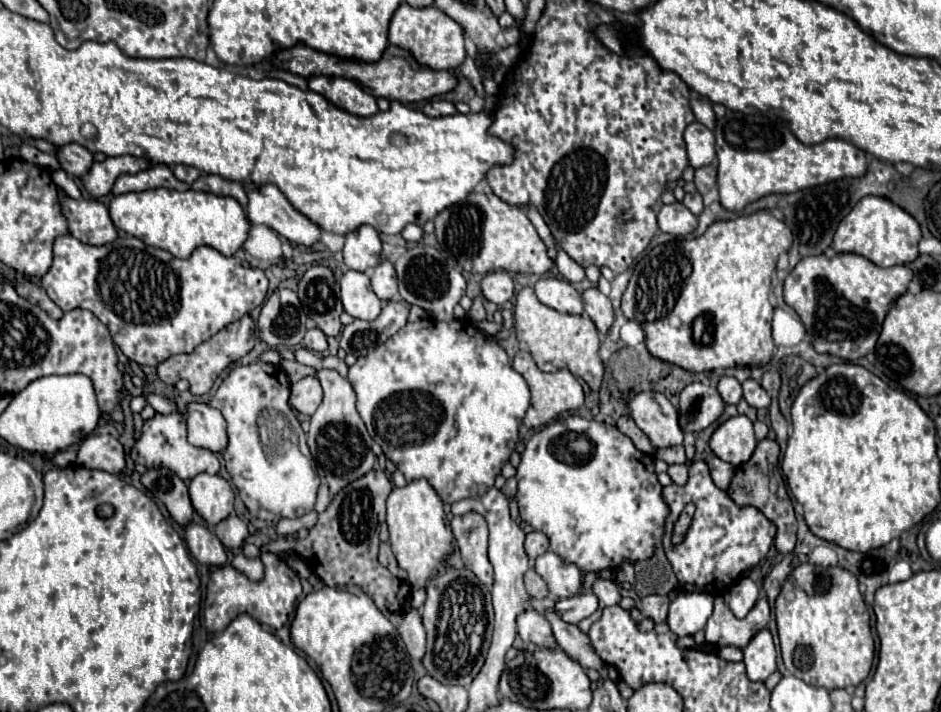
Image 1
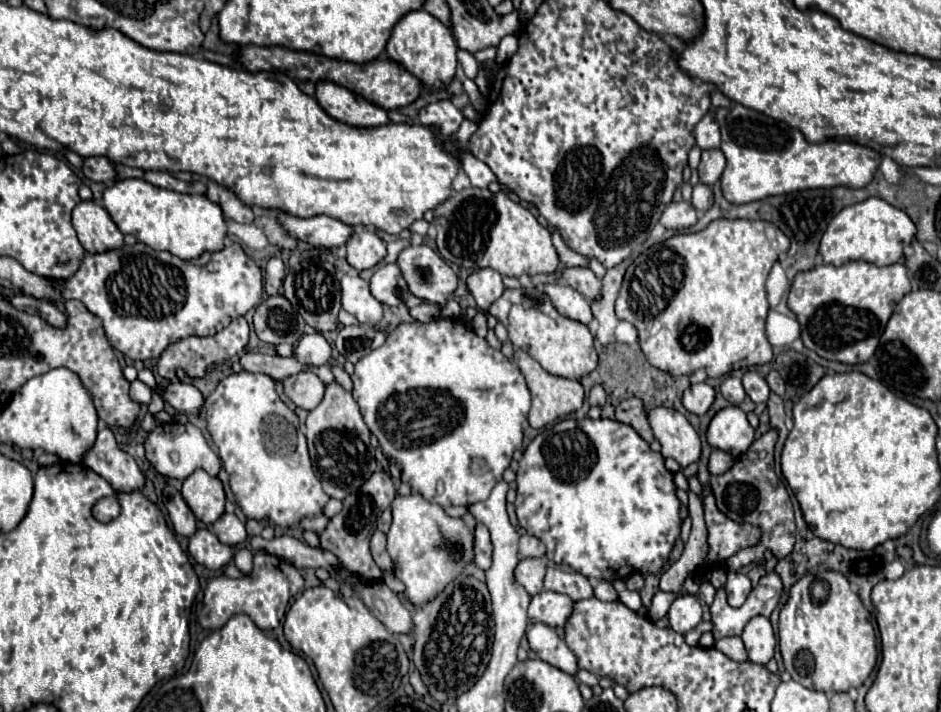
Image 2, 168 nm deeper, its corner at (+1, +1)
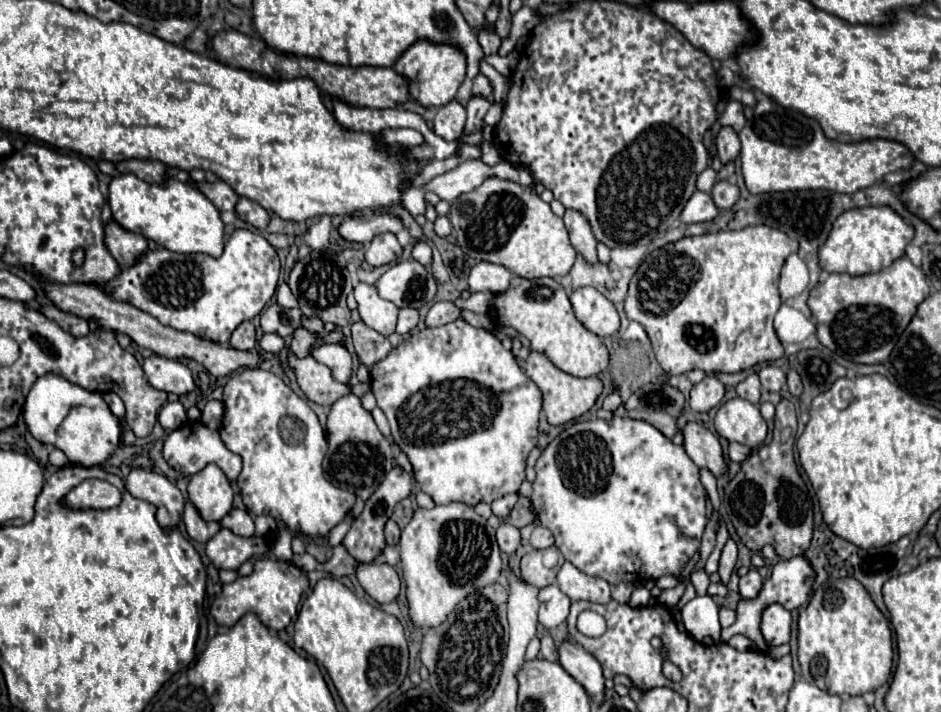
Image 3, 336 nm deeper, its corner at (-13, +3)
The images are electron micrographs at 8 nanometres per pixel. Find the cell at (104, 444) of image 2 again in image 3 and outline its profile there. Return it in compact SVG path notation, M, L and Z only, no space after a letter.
M133 468L125 478L125 488L141 500L157 506L157 520L167 530L175 526L183 514L183 496L175 484L171 484L163 474L153 470Z

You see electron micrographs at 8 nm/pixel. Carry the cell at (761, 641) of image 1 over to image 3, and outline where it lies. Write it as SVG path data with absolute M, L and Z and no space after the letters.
M771 604L763 610L763 620L761 620L761 634L767 642L767 646L781 646L789 642L791 634L791 614L779 606Z

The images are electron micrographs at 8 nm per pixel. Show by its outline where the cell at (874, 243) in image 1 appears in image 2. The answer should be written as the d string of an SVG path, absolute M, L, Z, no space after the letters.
M867 198L865 202L845 206L837 216L833 216L821 238L819 254L823 256L823 262L831 266L841 266L853 260L889 266L903 258L903 246L915 240L915 232L915 224L903 210L893 208L881 198Z

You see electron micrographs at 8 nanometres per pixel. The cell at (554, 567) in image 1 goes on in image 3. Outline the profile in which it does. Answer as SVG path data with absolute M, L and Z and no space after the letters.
M565 562L557 574L557 586L565 592L573 602L591 600L599 604L607 604L611 600L611 588L605 580L593 578L577 570L571 562Z

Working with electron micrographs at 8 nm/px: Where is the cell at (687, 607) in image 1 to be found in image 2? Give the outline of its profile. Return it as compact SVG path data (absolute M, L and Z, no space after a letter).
M685 594L671 604L667 618L669 618L669 624L675 632L685 634L701 622L701 614L703 614L703 608L699 604L699 598Z

